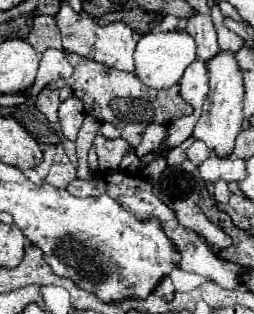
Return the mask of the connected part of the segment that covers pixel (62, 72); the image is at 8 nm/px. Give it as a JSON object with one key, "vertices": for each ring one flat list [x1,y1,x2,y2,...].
{"vertices":[[56,48,46,50,42,54,42,60,40,60,40,68,38,68,38,76,34,80,34,86,30,88,32,96,36,98,38,92,46,84,50,84,50,82,54,82,58,78,70,78,70,74,72,74,72,66,66,60,66,54,62,50,56,50]]}

